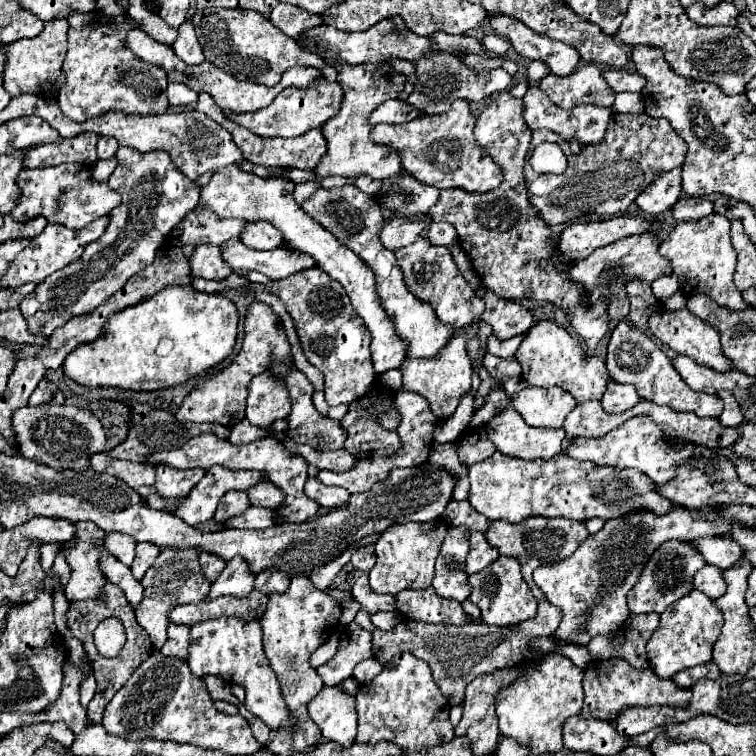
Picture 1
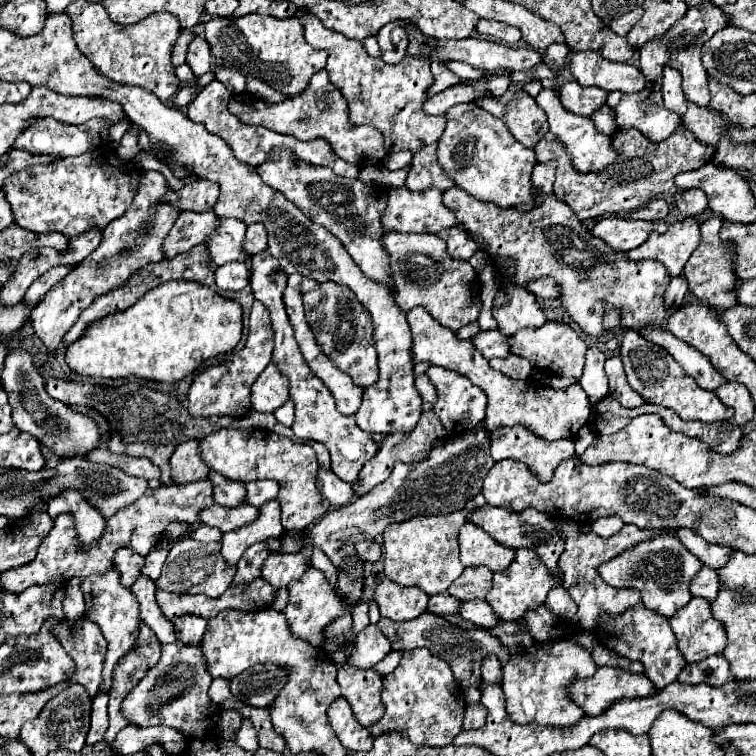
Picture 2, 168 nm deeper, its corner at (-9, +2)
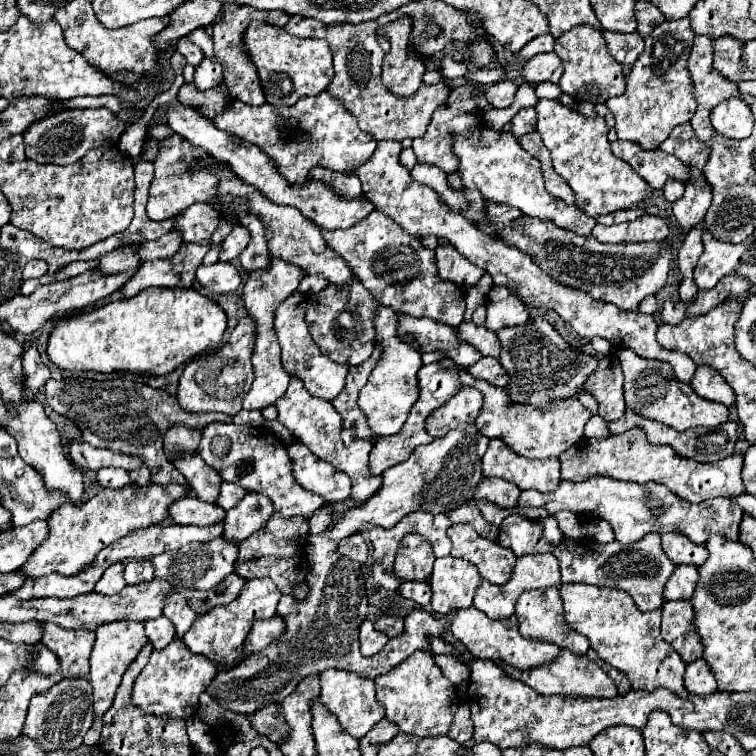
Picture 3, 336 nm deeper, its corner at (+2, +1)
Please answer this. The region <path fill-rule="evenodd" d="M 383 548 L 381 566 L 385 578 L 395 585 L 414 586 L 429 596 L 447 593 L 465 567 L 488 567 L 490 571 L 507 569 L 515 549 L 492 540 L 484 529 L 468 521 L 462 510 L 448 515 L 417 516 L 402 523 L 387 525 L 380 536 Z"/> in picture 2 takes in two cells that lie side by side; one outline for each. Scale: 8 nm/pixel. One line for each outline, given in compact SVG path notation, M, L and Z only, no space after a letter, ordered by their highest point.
M462 510L448 515L417 516L402 523L387 525L380 536L383 548L381 566L385 578L395 585L414 586L429 596L447 593L465 567L459 558L458 534L467 521Z
M465 521L458 534L459 558L464 567L488 567L490 571L507 569L515 556L515 549L506 548L492 540L484 529Z

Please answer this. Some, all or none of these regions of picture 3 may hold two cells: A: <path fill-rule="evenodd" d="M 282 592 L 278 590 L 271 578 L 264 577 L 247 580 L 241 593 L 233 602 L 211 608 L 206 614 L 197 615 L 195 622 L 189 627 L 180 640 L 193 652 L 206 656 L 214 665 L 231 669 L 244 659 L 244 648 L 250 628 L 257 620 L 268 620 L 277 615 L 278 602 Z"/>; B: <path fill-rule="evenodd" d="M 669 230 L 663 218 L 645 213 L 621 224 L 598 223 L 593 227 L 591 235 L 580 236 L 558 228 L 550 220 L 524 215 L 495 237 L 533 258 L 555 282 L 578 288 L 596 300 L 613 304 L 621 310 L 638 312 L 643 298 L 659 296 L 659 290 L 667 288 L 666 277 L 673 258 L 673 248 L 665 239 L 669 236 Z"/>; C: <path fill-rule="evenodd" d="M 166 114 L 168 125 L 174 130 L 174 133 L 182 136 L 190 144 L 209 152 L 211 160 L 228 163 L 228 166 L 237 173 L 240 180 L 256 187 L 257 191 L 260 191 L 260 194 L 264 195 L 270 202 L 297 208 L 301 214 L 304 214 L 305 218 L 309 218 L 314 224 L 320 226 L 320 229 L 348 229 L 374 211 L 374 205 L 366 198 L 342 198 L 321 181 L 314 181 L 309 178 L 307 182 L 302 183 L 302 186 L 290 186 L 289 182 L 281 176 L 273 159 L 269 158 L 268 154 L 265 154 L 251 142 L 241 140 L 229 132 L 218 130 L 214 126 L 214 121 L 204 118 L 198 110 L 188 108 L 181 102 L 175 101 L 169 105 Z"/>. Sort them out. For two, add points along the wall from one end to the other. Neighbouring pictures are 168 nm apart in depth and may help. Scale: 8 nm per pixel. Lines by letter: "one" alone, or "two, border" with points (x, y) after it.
A: one
B: two, border (591, 235), (608, 243), (665, 240)
C: one

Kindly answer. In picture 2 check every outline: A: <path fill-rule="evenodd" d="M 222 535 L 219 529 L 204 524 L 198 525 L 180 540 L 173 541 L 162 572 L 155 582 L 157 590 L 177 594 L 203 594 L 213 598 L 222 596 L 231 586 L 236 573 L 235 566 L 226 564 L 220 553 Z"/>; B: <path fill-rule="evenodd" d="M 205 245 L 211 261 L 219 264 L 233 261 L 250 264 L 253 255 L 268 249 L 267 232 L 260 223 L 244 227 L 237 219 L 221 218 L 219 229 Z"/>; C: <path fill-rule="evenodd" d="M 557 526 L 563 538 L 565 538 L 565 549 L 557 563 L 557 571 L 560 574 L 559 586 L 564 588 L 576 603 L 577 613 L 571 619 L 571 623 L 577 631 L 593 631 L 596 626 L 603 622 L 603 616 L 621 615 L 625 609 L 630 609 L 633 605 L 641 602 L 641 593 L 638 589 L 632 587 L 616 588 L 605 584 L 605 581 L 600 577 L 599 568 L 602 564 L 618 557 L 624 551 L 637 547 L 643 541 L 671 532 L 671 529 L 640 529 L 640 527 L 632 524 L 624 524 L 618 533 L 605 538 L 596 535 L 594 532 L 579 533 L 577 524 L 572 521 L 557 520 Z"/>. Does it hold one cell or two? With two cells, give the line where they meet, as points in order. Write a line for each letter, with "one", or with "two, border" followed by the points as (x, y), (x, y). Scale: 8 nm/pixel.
A: two, border (188, 536), (206, 542), (220, 542)
B: two, border (246, 227), (243, 248), (253, 254)
C: one

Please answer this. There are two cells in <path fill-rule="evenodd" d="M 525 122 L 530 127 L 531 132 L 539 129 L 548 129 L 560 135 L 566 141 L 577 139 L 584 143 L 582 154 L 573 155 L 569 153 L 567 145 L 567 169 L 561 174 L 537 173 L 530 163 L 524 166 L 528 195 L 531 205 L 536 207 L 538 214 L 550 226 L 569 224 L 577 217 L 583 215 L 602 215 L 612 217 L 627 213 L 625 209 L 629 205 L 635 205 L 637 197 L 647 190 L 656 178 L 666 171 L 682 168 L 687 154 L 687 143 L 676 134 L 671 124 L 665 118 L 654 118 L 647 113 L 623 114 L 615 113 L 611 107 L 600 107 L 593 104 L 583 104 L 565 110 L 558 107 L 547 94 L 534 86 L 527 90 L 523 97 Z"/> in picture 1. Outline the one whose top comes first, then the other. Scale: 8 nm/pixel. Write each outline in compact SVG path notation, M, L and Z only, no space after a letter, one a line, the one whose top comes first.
M539 86L529 88L523 97L523 101L523 117L531 132L539 129L548 129L559 134L562 140L577 139L584 145L599 143L599 140L605 135L607 123L610 122L610 117L614 113L611 107L600 107L593 104L578 105L573 107L573 109L565 110L552 103L551 99Z
M613 113L607 123L605 135L599 143L586 144L582 154L569 153L567 145L567 169L561 174L537 173L530 163L524 166L528 195L531 205L536 207L538 214L550 226L569 224L583 215L602 215L612 217L627 213L629 205L635 205L637 197L647 190L656 178L666 171L682 168L687 154L687 143L676 134L671 124L665 118L654 118L647 113L623 114Z

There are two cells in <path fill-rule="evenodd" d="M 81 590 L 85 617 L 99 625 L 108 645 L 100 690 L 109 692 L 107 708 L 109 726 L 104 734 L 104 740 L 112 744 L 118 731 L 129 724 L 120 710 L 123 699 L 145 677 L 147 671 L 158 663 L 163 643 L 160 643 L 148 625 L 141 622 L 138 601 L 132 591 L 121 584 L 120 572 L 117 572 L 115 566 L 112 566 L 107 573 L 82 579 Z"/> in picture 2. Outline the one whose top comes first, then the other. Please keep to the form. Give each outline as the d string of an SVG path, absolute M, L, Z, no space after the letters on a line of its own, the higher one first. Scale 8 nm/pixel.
M112 566L107 573L91 575L82 579L81 590L85 604L85 617L99 625L108 645L100 690L110 692L115 665L119 664L120 658L131 652L138 643L139 623L141 623L138 601L132 591L121 584L120 572L117 572L115 566Z
M141 622L135 648L120 658L119 664L115 665L107 708L109 726L104 734L104 740L108 744L112 744L118 731L129 724L120 710L122 701L128 692L145 677L147 671L158 663L162 644L152 629Z

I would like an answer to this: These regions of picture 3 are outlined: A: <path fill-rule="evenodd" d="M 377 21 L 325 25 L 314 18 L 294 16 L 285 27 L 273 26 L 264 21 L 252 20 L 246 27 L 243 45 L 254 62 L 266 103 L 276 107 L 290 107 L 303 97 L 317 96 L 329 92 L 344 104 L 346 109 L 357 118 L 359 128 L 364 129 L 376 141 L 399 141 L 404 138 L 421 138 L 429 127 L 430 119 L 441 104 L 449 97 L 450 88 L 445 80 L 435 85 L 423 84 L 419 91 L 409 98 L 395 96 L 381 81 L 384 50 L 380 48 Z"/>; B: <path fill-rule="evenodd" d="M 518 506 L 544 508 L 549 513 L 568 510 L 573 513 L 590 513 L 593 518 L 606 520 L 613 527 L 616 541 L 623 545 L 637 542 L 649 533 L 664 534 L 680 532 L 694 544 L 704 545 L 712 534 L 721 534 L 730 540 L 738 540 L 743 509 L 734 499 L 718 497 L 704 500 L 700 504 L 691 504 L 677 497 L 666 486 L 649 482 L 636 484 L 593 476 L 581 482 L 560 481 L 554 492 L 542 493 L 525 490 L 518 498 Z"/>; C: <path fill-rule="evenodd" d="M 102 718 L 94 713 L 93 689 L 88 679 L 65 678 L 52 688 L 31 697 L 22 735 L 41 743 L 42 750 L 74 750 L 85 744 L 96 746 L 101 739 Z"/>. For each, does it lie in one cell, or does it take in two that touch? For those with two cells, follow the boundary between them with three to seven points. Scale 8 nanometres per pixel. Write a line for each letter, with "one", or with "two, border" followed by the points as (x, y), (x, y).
A: two, border (284, 27), (298, 37), (318, 38), (328, 44), (334, 74), (327, 90)
B: one
C: two, border (96, 717), (82, 737), (82, 743)

